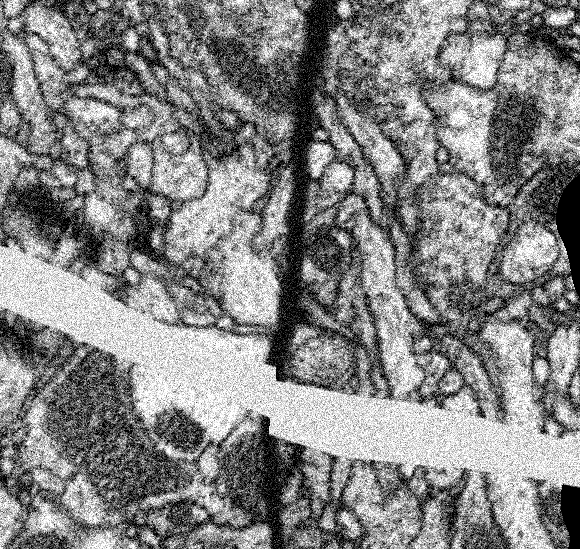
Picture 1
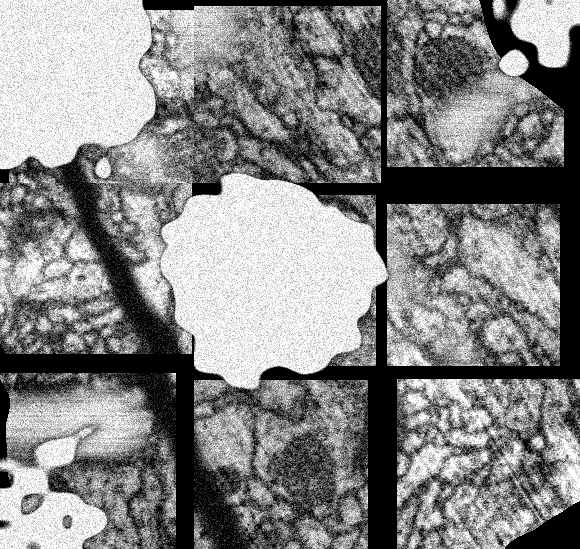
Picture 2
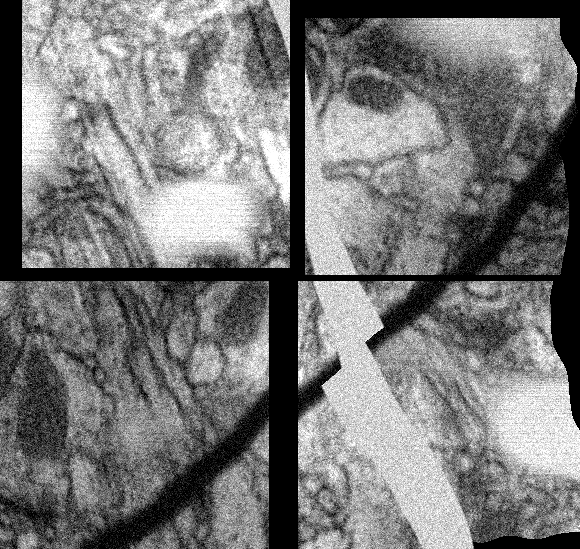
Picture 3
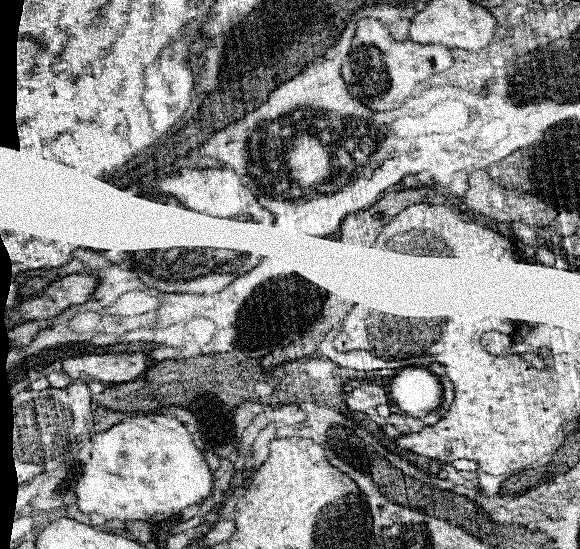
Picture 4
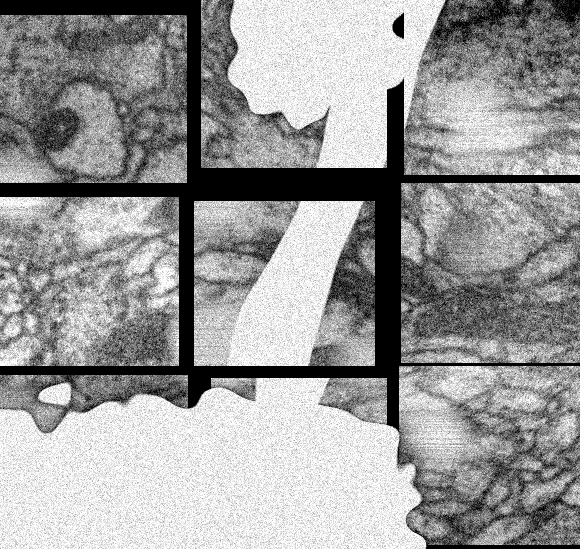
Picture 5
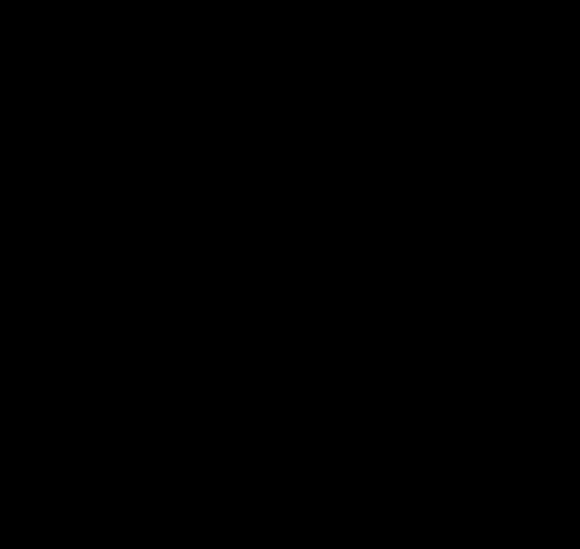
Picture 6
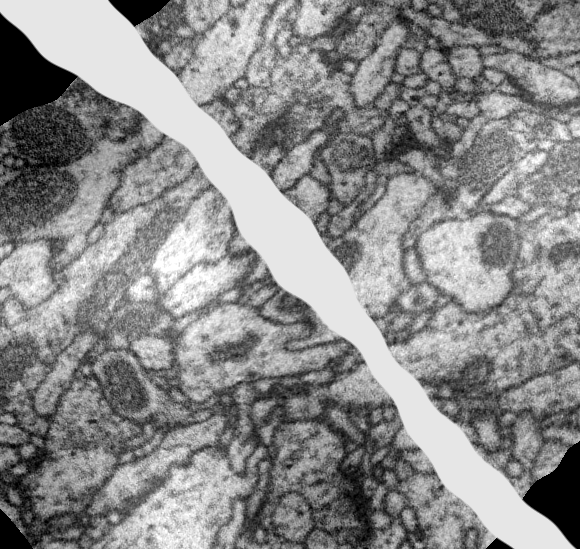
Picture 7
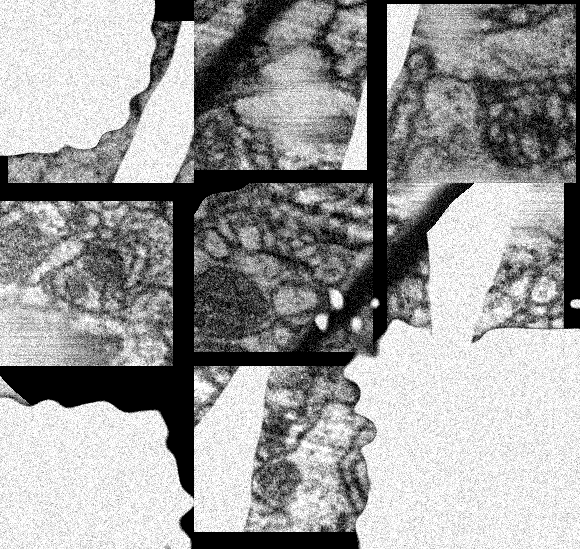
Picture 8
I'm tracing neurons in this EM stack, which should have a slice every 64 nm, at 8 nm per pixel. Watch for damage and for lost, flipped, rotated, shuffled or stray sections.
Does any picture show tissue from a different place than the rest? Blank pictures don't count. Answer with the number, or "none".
4

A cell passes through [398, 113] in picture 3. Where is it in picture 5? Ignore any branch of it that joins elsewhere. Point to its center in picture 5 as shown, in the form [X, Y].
[82, 132]

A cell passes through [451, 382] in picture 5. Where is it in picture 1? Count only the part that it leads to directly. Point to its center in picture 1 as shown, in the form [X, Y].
[478, 54]

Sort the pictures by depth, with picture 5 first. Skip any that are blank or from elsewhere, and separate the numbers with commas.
5, 7, 8, 2, 3, 1

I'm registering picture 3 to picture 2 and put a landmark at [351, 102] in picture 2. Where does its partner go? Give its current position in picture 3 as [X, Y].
[86, 389]

